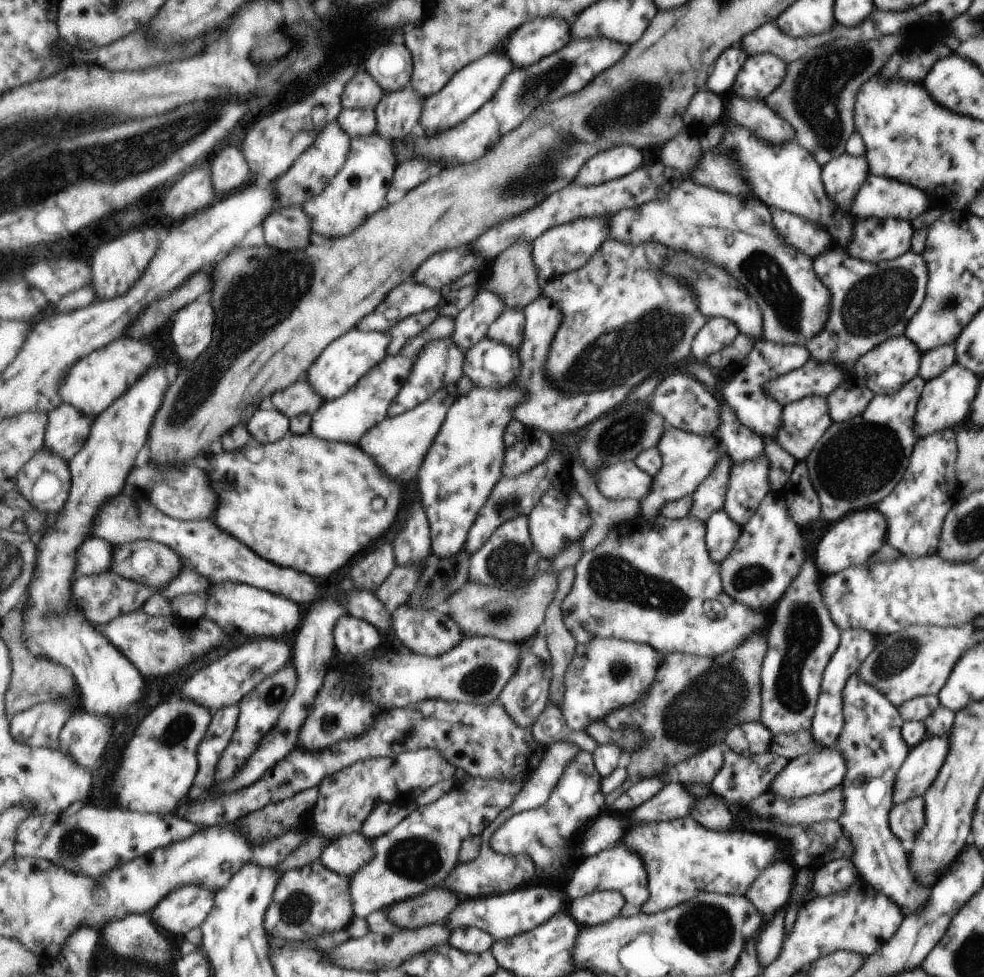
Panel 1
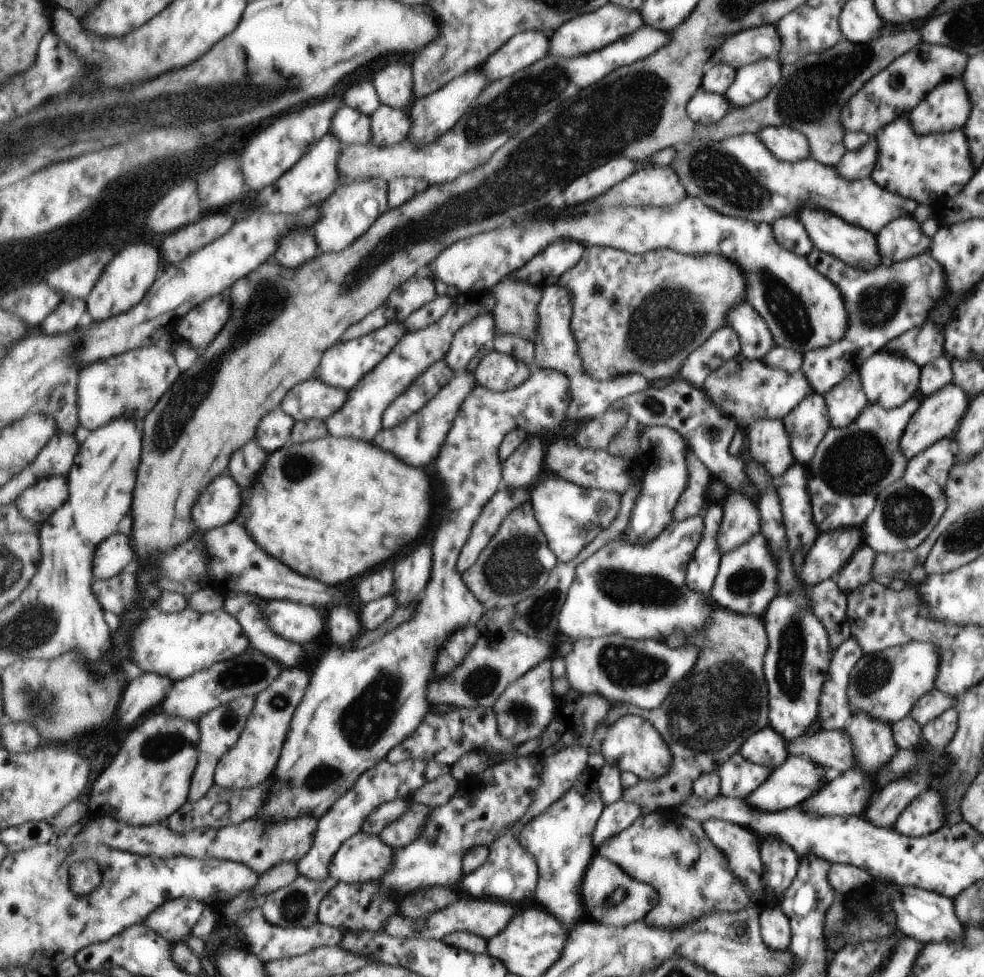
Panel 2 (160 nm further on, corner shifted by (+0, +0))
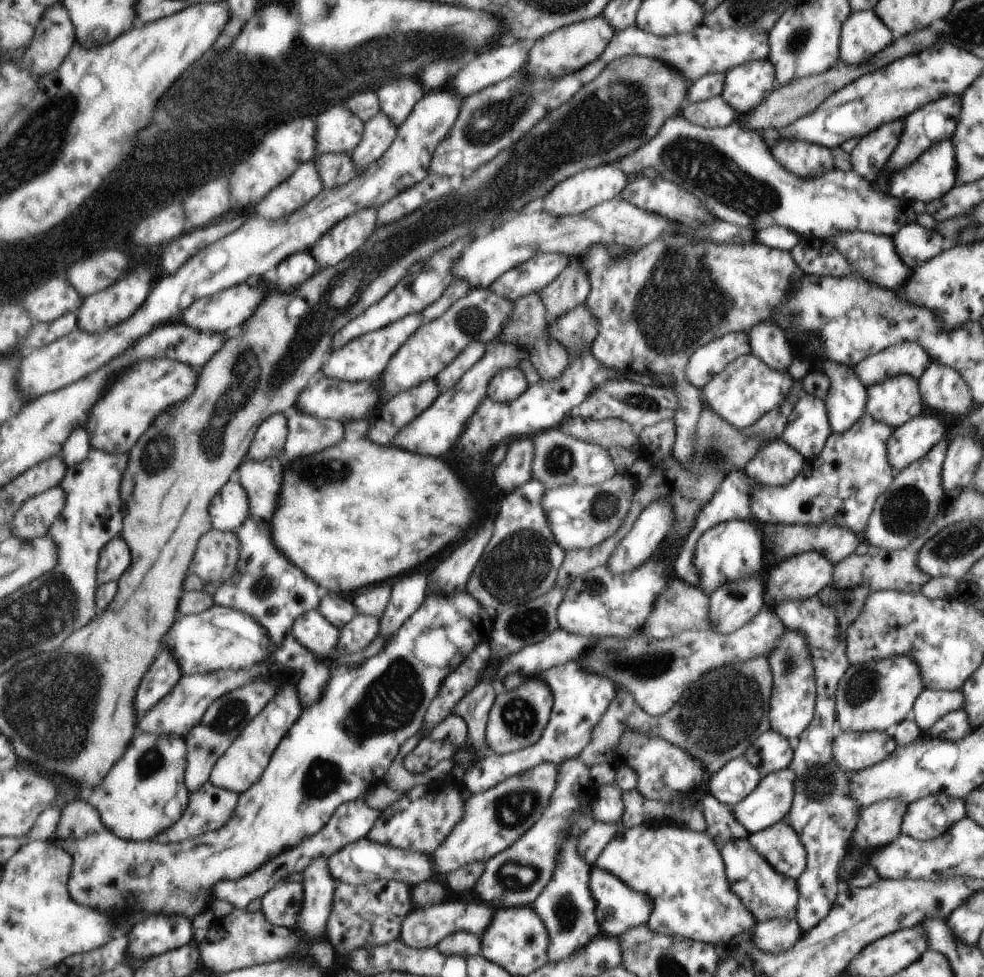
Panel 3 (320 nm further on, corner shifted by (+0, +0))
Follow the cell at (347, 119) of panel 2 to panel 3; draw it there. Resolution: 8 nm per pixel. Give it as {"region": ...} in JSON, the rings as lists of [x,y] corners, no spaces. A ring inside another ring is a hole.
{"region":[[[347,105],[331,106],[325,112],[315,112],[317,122],[317,153],[347,153],[355,151],[364,135],[365,122]]]}

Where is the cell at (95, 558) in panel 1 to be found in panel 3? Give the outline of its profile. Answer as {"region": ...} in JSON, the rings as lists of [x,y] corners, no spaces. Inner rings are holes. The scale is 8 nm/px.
{"region":[[[123,538],[113,540],[105,552],[101,552],[101,564],[99,564],[99,585],[105,582],[119,580],[127,568],[131,566],[131,548]]]}

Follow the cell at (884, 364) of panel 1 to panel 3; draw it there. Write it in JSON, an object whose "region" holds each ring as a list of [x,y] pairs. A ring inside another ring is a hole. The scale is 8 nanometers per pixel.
{"region":[[[895,374],[883,382],[865,386],[864,412],[888,426],[899,427],[921,412],[917,380],[909,374]]]}

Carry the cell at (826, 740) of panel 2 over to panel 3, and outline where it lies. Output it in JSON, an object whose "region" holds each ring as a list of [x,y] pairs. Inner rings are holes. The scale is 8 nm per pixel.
{"region":[[[885,731],[837,732],[833,752],[845,772],[863,771],[887,759],[897,748],[896,741]]]}

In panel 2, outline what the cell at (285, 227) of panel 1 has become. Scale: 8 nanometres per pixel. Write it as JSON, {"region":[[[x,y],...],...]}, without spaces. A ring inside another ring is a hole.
{"region":[[[298,231],[282,239],[275,260],[285,268],[301,268],[309,260],[317,258],[317,252],[319,248],[313,232]]]}

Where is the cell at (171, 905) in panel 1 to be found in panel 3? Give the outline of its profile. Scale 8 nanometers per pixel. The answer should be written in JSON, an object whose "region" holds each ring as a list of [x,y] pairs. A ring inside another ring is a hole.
{"region":[[[153,914],[135,924],[129,933],[129,954],[135,960],[148,959],[194,943],[194,924],[185,916]]]}

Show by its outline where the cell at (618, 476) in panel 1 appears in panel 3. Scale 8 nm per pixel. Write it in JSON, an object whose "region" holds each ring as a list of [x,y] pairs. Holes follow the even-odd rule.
{"region":[[[553,427],[534,436],[535,460],[533,460],[534,478],[548,488],[563,485],[597,486],[615,475],[613,462],[606,450],[595,443],[590,443],[567,434],[564,429]]]}

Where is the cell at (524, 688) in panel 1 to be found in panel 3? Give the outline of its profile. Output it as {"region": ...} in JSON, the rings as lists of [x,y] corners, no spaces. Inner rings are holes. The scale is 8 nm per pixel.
{"region":[[[529,677],[519,690],[500,690],[488,720],[487,744],[490,750],[498,755],[506,755],[537,744],[544,735],[545,728],[548,728],[553,706],[554,696],[549,684],[536,677]]]}

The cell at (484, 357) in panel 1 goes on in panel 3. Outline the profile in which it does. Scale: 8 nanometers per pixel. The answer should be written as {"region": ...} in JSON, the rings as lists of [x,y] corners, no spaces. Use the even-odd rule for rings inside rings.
{"region":[[[519,368],[505,369],[490,383],[488,396],[500,403],[511,403],[529,388],[528,377]]]}

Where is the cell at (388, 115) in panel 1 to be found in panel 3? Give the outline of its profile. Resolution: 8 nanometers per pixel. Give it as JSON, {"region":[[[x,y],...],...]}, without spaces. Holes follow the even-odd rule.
{"region":[[[382,110],[365,123],[362,141],[349,153],[361,172],[373,166],[389,150],[397,138],[398,128]]]}

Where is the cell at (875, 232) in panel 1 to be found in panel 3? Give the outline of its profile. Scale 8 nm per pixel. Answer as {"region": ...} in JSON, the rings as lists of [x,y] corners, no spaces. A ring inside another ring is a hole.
{"region":[[[914,222],[903,223],[890,240],[901,264],[909,270],[940,255],[946,247],[939,230],[925,230]]]}

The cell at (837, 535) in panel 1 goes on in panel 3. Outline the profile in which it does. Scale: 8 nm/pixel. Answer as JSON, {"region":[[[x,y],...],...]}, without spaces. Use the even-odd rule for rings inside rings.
{"region":[[[809,550],[779,562],[765,571],[764,607],[773,609],[783,600],[807,600],[828,586],[835,567],[826,559],[823,552]]]}

